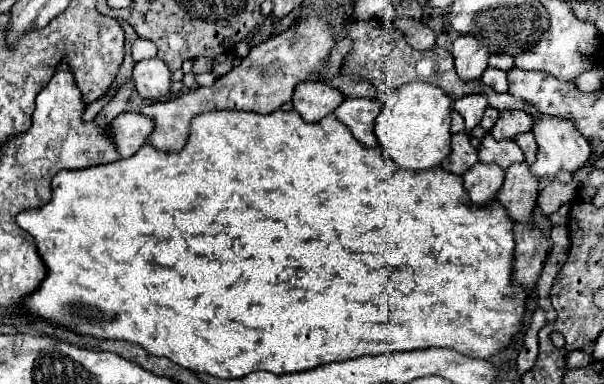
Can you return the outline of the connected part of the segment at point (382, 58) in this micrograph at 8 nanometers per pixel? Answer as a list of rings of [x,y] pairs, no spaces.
[[[369,20],[369,22],[351,22],[347,26],[349,36],[355,40],[351,52],[347,54],[347,58],[343,60],[343,70],[347,74],[353,76],[361,76],[363,80],[371,80],[377,86],[377,98],[381,102],[385,102],[385,96],[391,94],[393,90],[397,90],[403,84],[409,84],[413,80],[421,80],[427,84],[433,84],[437,88],[443,88],[447,92],[447,96],[451,100],[459,100],[463,96],[469,94],[485,94],[489,100],[489,106],[505,112],[505,110],[523,110],[527,114],[533,116],[533,120],[543,118],[543,114],[539,114],[535,110],[535,106],[527,106],[527,102],[521,102],[521,98],[515,98],[511,94],[497,94],[491,88],[487,88],[485,84],[479,84],[481,80],[475,82],[461,82],[455,68],[453,68],[453,56],[451,52],[443,50],[443,48],[433,48],[429,52],[419,52],[411,46],[407,46],[403,32],[397,30],[389,20]]]

